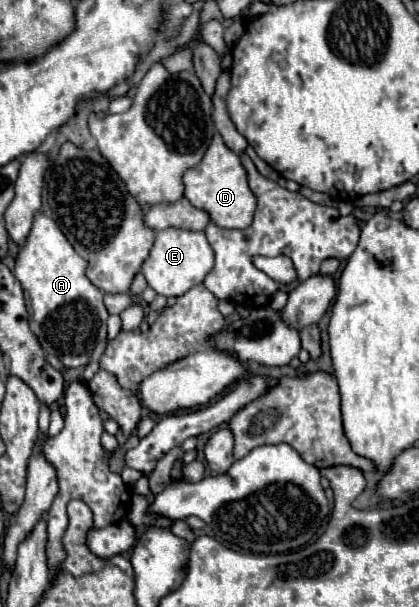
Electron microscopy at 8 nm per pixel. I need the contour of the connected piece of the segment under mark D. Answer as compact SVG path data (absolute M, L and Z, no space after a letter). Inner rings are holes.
M218 133L214 135L204 159L184 173L184 185L184 197L194 207L210 213L214 225L224 229L246 229L246 225L250 225L256 209L256 197L248 187L248 175L240 163L240 155L230 151Z

